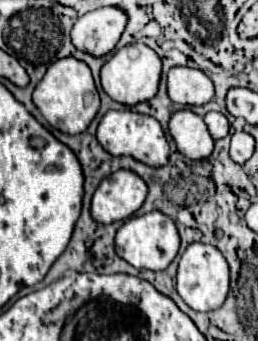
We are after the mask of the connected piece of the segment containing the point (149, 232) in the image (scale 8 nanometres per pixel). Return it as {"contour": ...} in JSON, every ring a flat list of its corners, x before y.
{"contour":[[151,211,145,215,135,215,125,221,125,225,117,231,115,237,115,251,119,257,123,257,127,263,131,263,137,269,151,269,151,271,163,271,169,267,169,263,175,259,179,251,179,233,171,217]]}

